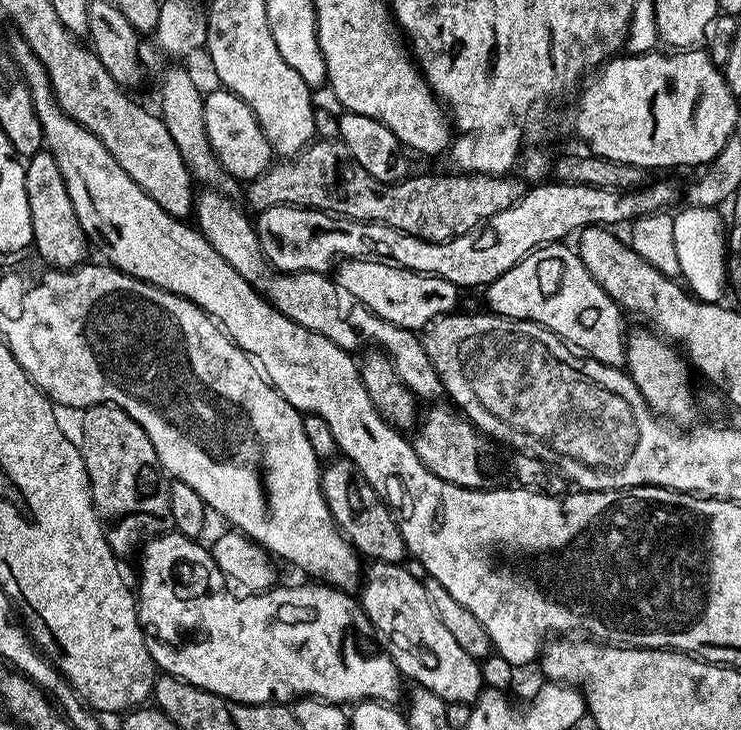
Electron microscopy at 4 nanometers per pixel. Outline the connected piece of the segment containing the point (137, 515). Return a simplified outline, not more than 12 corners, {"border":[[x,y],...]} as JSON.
{"border":[[121,408],[83,409],[96,515],[124,558],[173,529],[166,476]]}

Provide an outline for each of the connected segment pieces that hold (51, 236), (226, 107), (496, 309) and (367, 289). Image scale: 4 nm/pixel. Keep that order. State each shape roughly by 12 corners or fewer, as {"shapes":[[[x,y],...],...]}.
{"shapes":[[[51,152],[27,157],[32,244],[49,268],[89,259]],[[225,88],[205,95],[215,156],[237,182],[274,163],[258,118]],[[544,244],[487,285],[489,313],[626,360],[625,313],[575,247]],[[341,260],[334,279],[394,326],[455,313],[455,284],[382,260]]]}

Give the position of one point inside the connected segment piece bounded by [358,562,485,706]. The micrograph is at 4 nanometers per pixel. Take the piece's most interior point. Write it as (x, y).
(398, 607)

